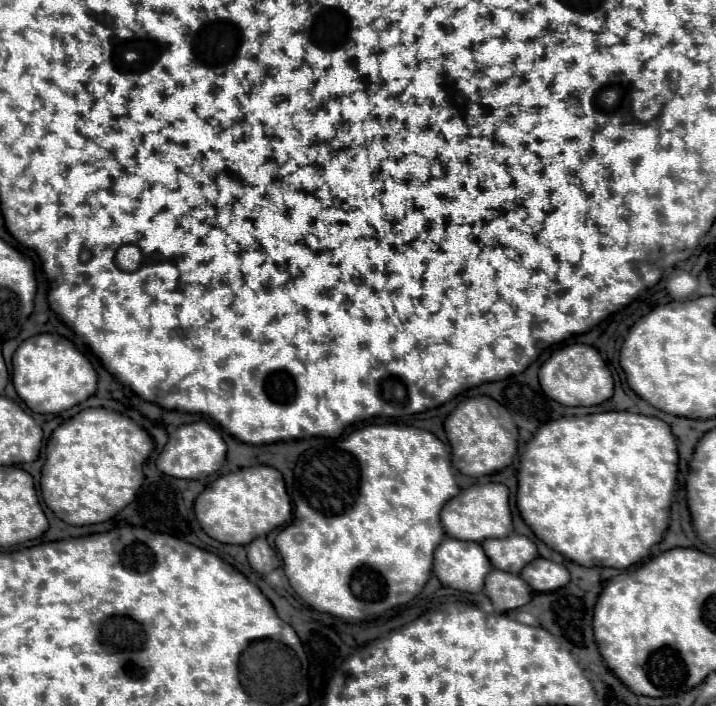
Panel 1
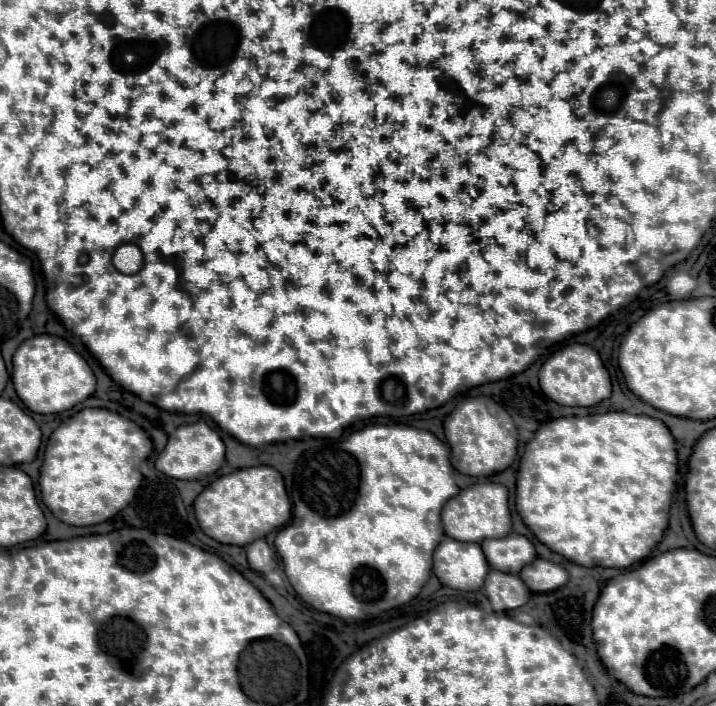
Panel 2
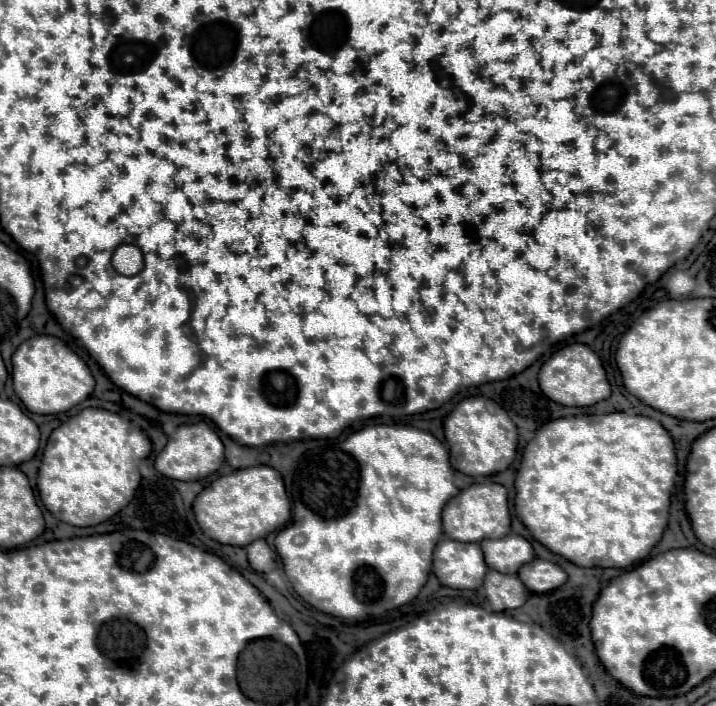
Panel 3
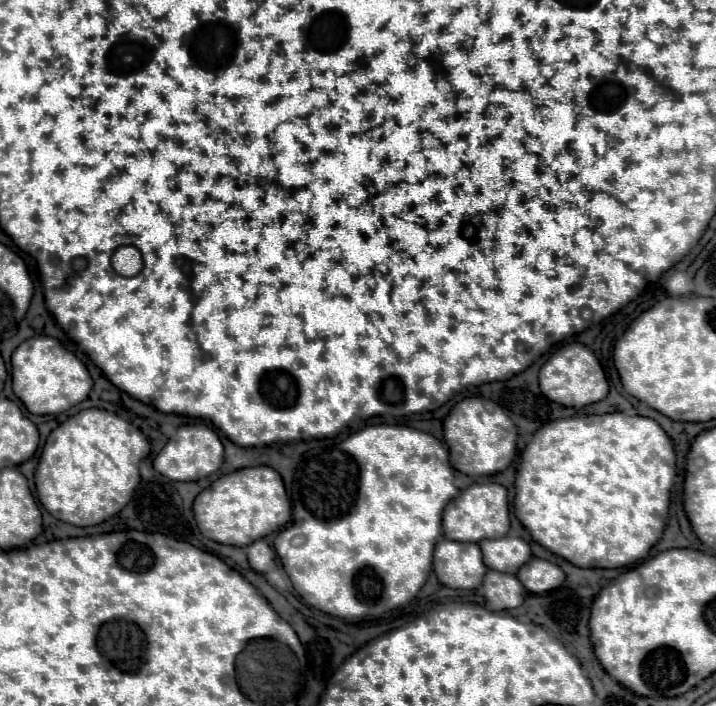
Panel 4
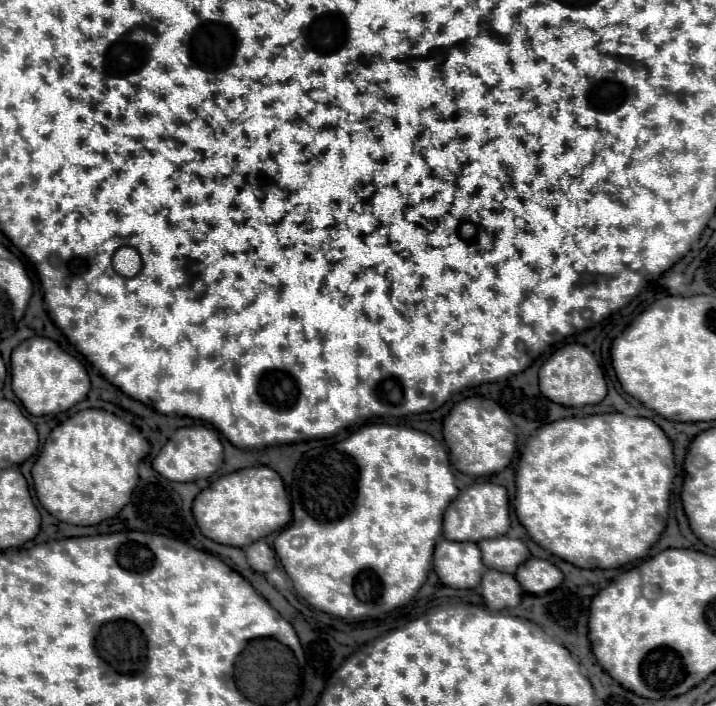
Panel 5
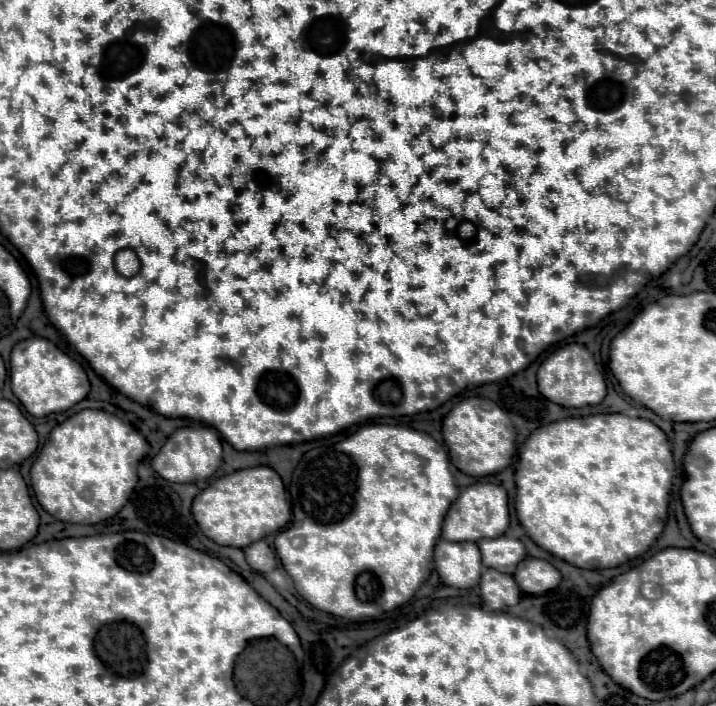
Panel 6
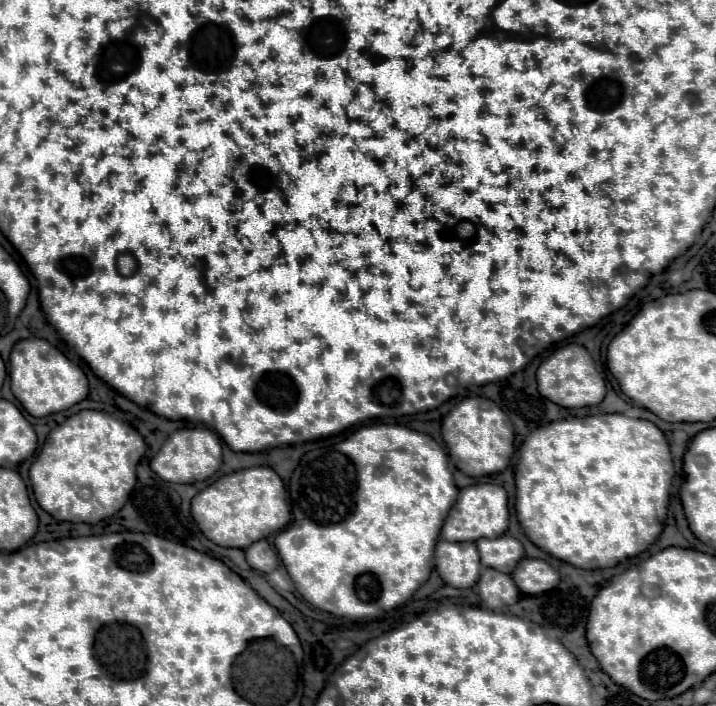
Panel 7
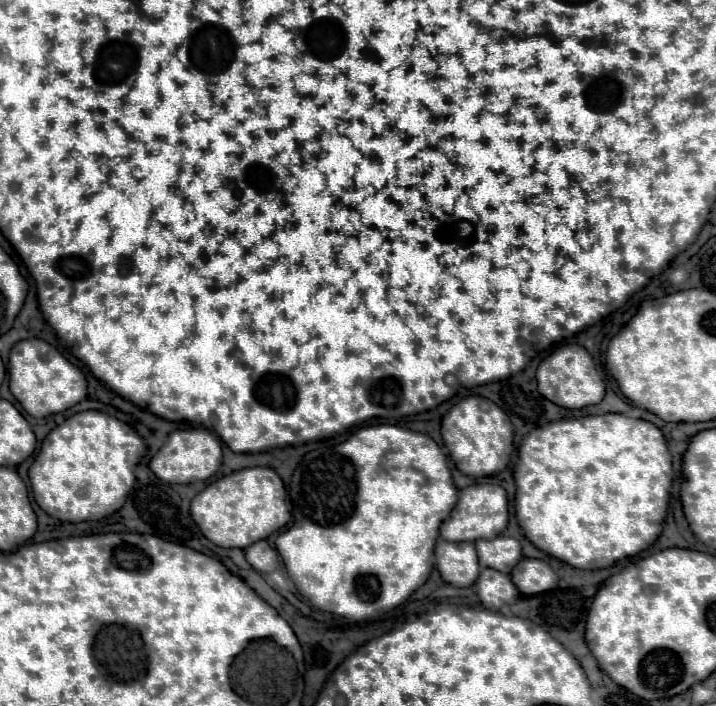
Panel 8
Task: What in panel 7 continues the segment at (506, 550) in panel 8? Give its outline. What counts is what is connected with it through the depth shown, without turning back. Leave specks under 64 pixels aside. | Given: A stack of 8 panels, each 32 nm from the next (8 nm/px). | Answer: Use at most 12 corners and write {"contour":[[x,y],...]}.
{"contour":[[512,536],[476,542],[482,566],[512,574],[524,546]]}

